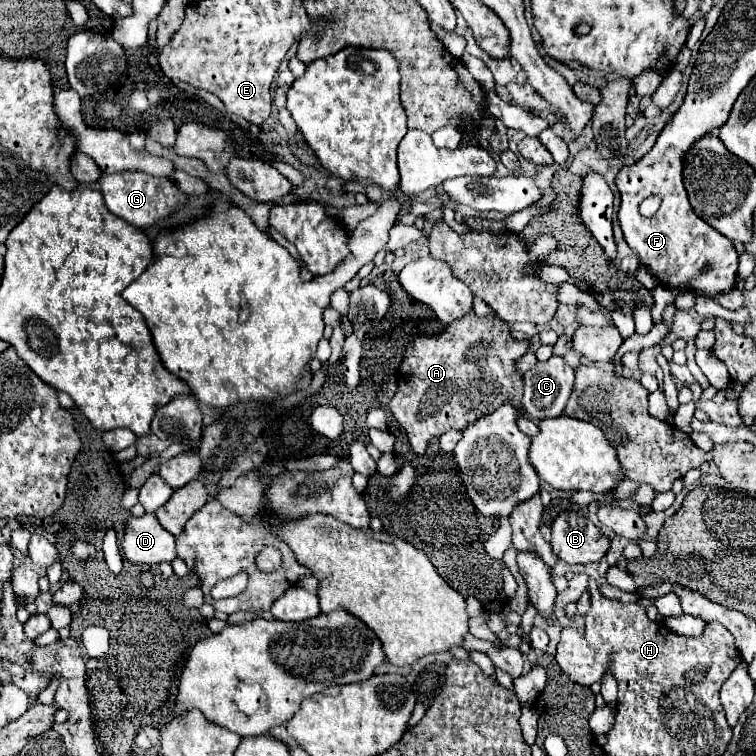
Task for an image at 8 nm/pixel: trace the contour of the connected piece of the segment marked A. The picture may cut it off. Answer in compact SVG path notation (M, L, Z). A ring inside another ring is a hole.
M475 312L465 314L463 318L451 322L439 336L415 336L413 342L407 346L403 362L397 370L397 392L389 402L389 410L397 418L397 422L405 428L407 438L415 454L423 456L425 448L431 438L439 438L447 430L465 430L471 422L481 416L495 412L505 402L521 412L523 408L523 374L515 368L515 362L527 354L531 340L515 340L511 336L509 324L499 316L479 316Z

